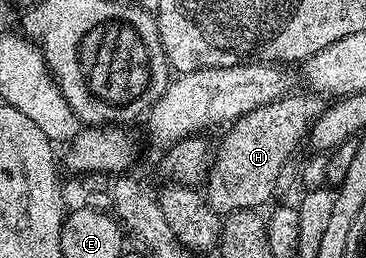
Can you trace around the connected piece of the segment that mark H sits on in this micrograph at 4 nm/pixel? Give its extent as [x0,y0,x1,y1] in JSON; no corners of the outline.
[205,91,329,215]

